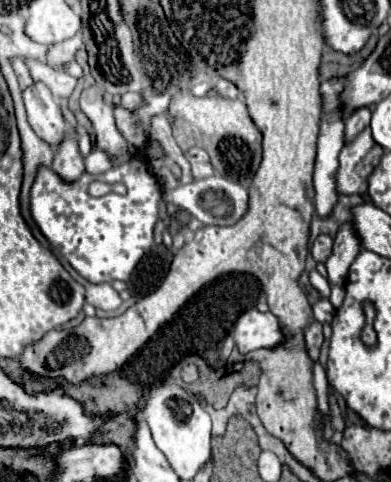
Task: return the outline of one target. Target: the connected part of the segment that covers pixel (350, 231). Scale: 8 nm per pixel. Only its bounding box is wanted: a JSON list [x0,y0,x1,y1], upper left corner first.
[325,222,361,284]

